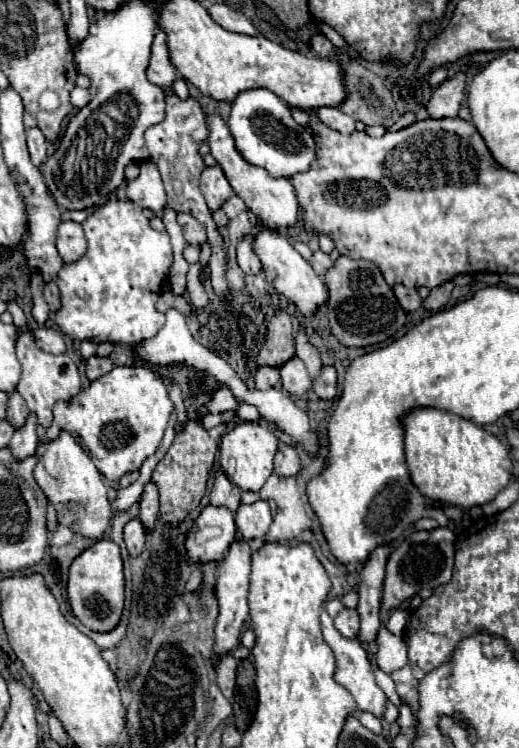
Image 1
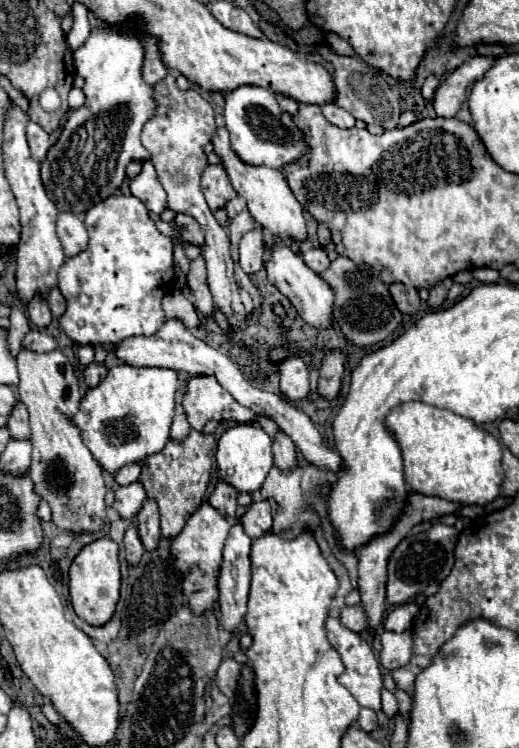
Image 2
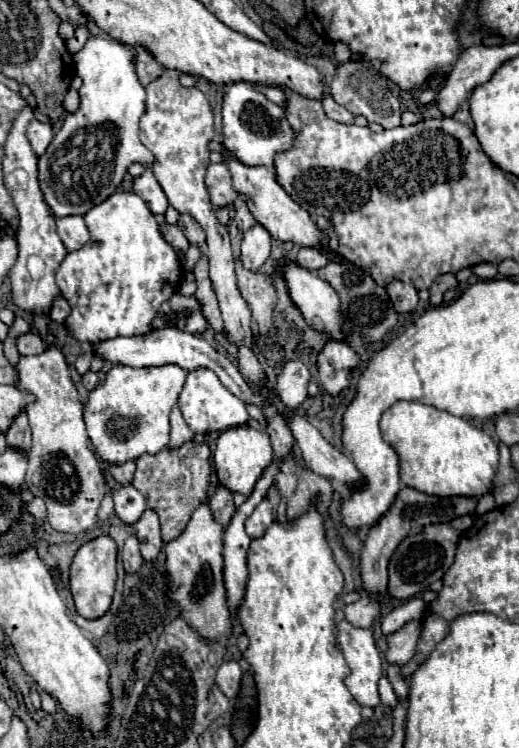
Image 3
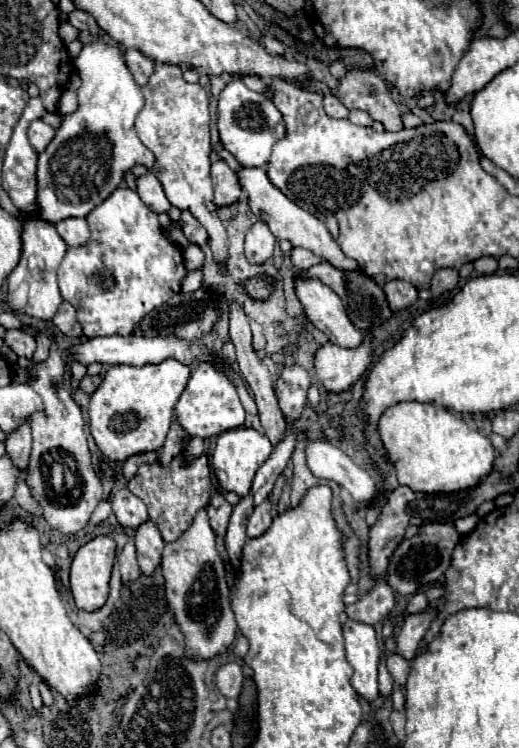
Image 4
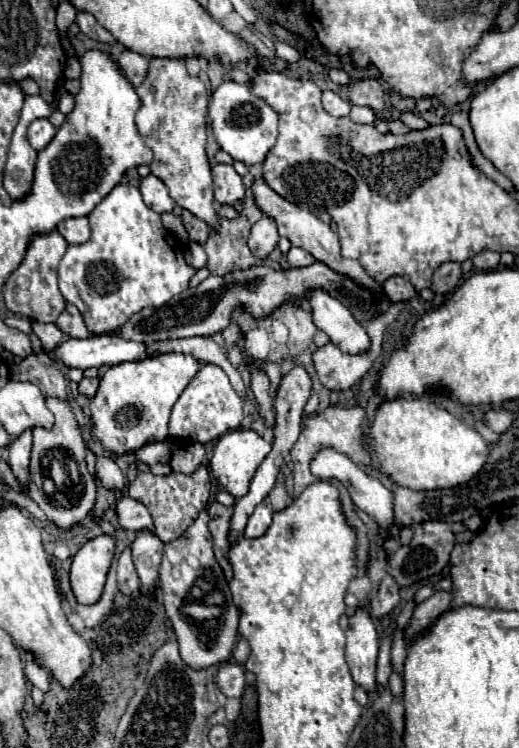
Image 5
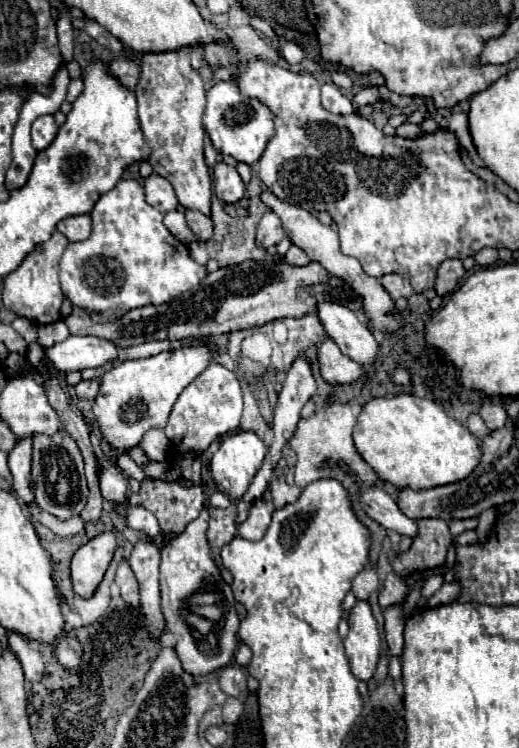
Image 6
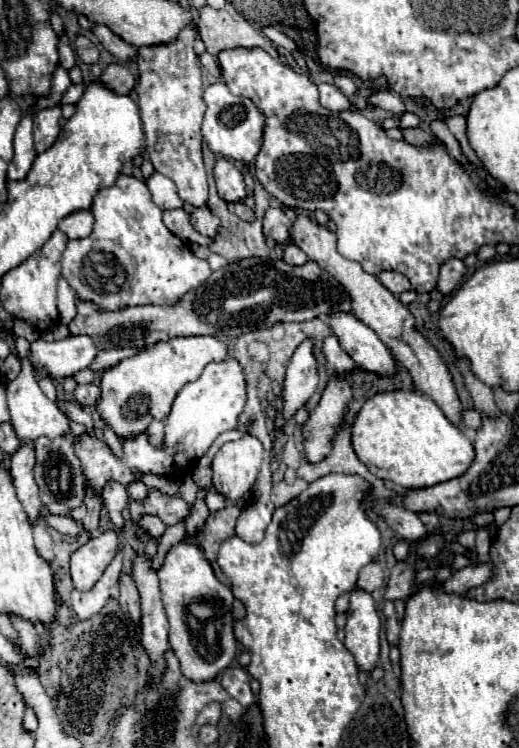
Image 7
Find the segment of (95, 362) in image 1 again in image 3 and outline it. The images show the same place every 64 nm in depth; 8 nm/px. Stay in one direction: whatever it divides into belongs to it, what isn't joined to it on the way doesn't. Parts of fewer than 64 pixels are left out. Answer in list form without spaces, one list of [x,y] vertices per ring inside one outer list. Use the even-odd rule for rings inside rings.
[[[86,372],[82,376],[82,384],[86,390],[94,390],[102,382],[104,382],[104,372]]]

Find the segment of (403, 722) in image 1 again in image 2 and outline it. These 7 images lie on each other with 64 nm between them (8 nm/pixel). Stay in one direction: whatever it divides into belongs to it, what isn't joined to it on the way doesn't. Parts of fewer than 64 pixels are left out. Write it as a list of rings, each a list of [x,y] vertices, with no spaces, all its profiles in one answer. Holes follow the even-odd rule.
[[[396,688],[396,690],[394,690],[394,696],[396,696],[398,704],[400,704],[400,712],[402,712],[402,714],[410,712],[410,708],[412,708],[412,698],[410,698],[410,694],[404,692],[404,690],[400,690],[400,688]]]

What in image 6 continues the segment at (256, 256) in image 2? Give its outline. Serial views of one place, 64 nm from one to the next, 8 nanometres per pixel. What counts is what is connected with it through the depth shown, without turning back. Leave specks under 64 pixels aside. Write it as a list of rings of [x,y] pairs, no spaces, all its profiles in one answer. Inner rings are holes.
[[[268,210],[268,212],[262,216],[260,224],[258,224],[256,242],[258,242],[260,246],[264,246],[264,248],[270,248],[270,246],[276,246],[282,238],[286,238],[286,234],[284,234],[284,228],[282,228],[282,224],[280,224],[280,218],[278,218],[272,210]]]

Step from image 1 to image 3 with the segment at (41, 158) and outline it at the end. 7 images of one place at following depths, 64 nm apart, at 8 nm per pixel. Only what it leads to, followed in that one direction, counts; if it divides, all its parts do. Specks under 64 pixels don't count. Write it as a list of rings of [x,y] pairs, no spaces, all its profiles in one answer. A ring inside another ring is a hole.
[[[32,120],[32,122],[28,124],[28,140],[30,140],[30,144],[32,144],[32,150],[34,150],[38,156],[42,156],[42,154],[46,152],[48,144],[52,142],[52,138],[54,138],[54,128],[52,128],[52,126],[42,124],[42,122],[38,122],[38,120]]]

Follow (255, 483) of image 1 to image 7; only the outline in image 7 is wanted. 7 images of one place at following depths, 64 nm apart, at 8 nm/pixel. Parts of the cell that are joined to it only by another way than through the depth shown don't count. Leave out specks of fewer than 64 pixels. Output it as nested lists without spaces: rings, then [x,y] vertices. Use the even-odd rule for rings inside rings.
[[[244,436],[226,442],[212,460],[212,484],[218,494],[230,502],[240,502],[254,486],[264,458],[262,442],[256,436]]]

